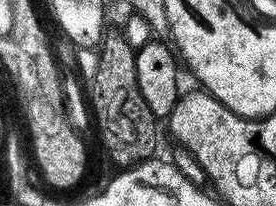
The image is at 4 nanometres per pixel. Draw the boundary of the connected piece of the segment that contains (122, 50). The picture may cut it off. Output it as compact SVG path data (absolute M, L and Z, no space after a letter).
M122 33L104 34L97 47L96 69L89 78L91 85L91 111L99 126L99 139L116 168L136 167L144 159L156 154L155 142L159 131L155 128L157 118L150 111L137 83L136 48L125 41Z

